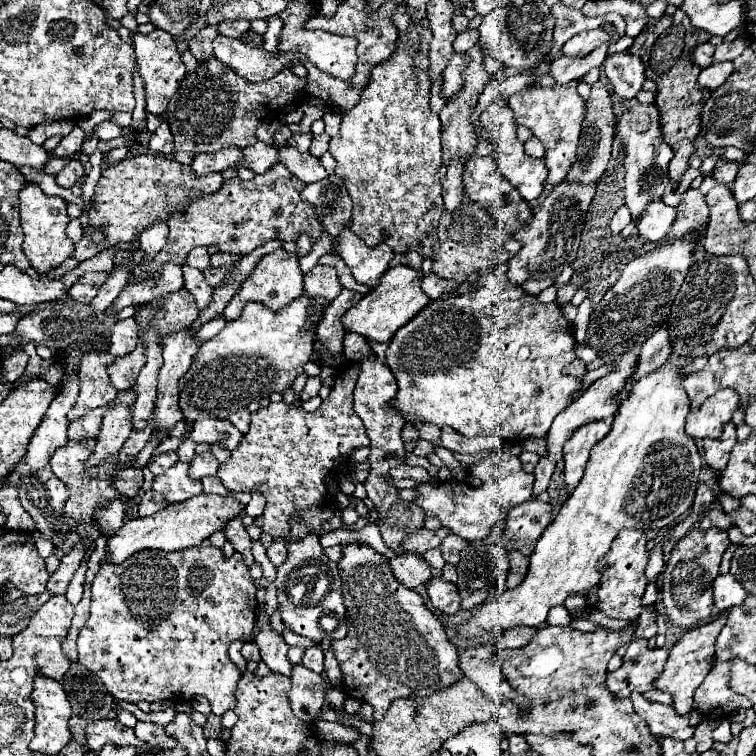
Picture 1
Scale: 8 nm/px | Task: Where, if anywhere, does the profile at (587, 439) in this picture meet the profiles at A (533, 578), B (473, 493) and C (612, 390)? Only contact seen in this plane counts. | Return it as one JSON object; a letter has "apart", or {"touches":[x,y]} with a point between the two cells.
{"A":{"touches":[589,454]},"B":"apart","C":{"touches":[579,427]}}

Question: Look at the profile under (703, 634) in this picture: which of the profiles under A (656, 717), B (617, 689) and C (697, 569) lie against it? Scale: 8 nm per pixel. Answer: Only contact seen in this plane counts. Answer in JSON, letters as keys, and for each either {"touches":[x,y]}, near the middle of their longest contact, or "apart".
{"A":{"touches":[677,712]},"B":{"touches":[660,675]},"C":{"touches":[702,622]}}

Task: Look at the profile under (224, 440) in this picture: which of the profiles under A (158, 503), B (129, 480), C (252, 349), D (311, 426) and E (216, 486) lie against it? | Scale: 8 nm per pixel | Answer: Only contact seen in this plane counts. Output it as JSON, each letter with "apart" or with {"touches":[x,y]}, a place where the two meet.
{"A":"apart","B":"apart","C":{"touches":[210,416]},"D":{"touches":[238,443]},"E":"apart"}

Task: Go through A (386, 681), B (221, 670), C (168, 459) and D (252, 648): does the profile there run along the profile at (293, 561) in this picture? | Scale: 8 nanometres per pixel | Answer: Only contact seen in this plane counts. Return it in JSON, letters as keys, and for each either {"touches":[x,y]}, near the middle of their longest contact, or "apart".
{"A":{"touches":[343,605]},"B":"apart","C":"apart","D":"apart"}

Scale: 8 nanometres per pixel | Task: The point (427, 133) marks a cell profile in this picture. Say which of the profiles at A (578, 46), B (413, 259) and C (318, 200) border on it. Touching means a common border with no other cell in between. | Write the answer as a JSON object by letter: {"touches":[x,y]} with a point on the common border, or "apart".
{"A":"apart","B":{"touches":[411,249]},"C":{"touches":[349,196]}}

